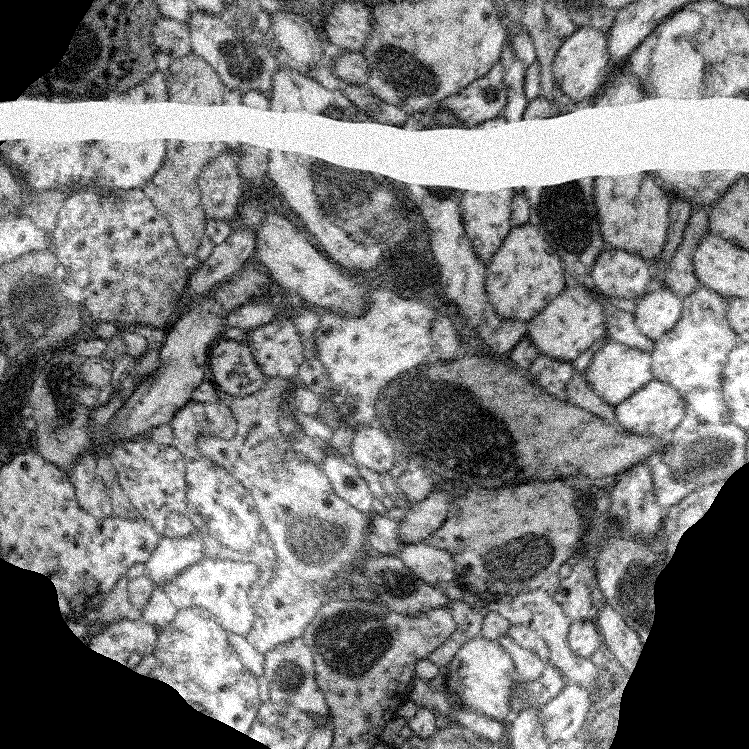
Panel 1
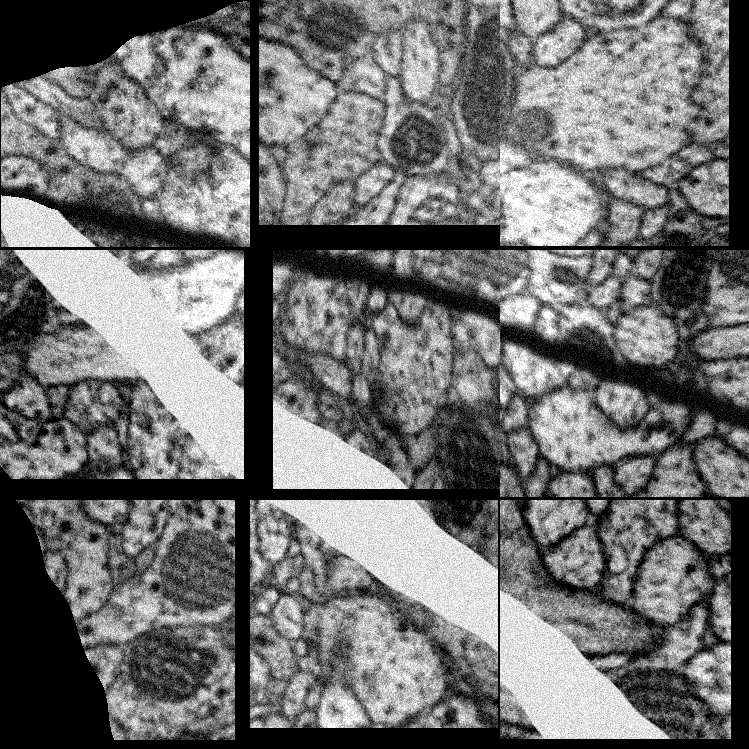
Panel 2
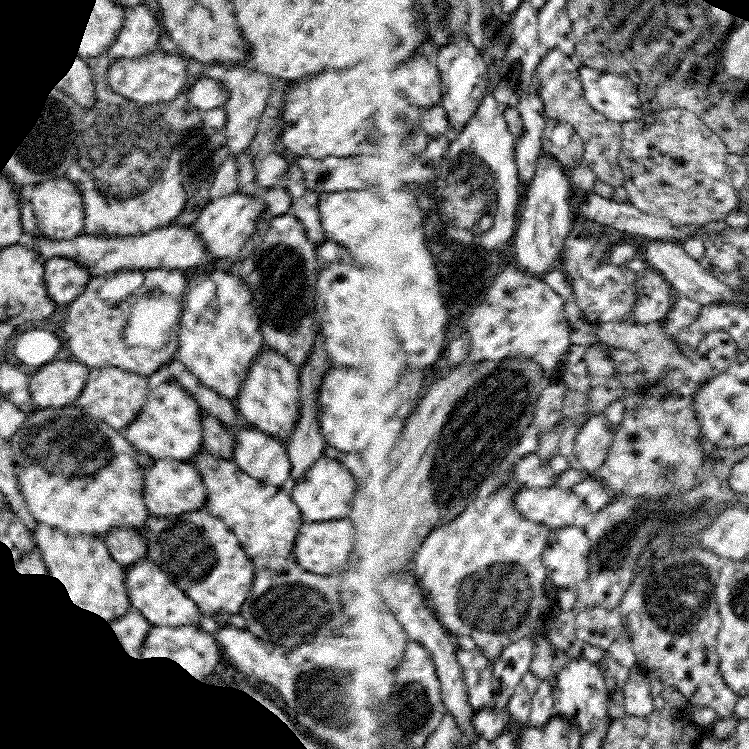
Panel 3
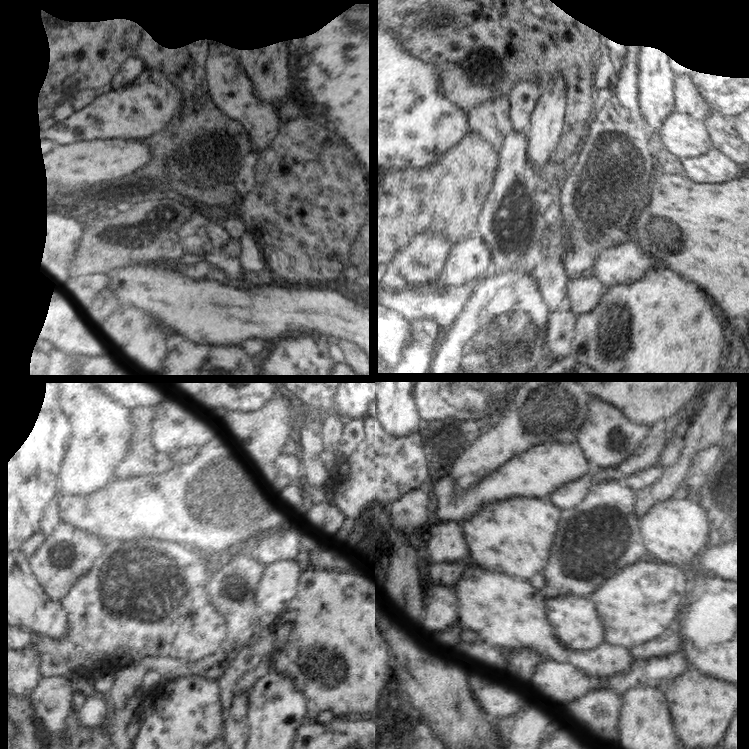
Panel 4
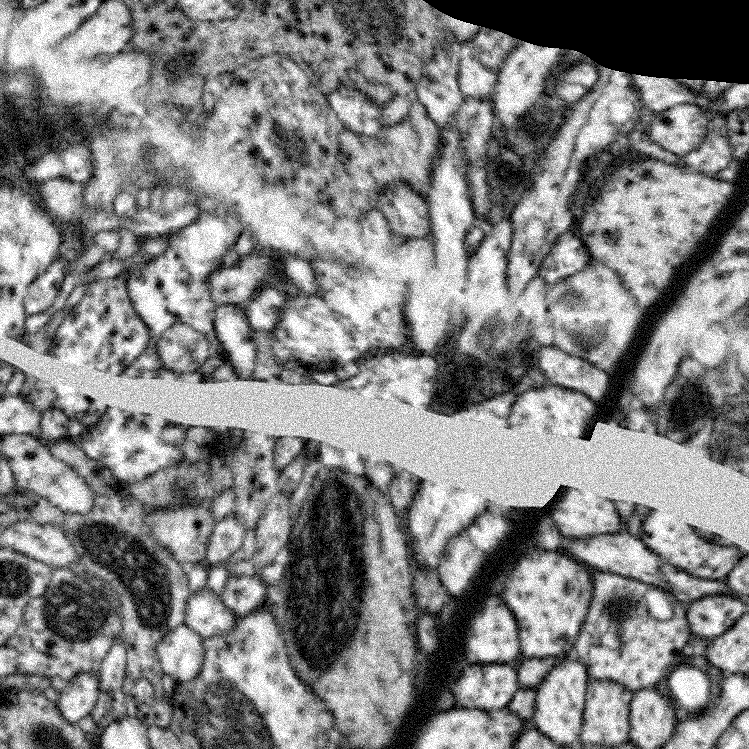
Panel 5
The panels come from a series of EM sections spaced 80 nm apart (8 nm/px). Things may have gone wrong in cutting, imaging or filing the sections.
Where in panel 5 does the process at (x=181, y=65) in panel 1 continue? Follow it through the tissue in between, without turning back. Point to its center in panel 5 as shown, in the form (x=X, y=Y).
(x=362, y=162)

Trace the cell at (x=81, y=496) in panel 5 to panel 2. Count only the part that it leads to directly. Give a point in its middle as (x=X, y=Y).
(x=87, y=548)

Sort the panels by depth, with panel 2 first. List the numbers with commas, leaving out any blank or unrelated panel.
2, 4, 1, 3, 5

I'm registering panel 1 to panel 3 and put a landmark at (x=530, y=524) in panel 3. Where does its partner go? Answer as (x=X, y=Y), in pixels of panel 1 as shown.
(x=439, y=533)

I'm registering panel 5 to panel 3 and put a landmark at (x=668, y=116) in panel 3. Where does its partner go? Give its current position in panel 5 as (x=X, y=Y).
(x=298, y=73)

